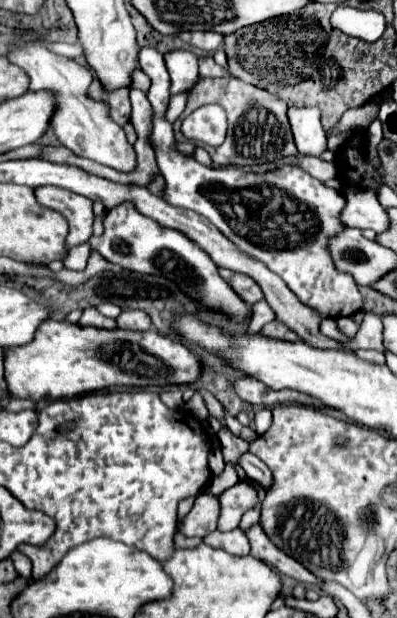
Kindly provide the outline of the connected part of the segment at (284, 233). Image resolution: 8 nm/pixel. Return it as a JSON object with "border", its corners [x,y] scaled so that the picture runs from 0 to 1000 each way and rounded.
{"border":[[[358,76],[350,107],[380,129],[380,227],[395,269],[416,288],[416,324],[516,350],[597,401],[642,414],[713,456],[723,456],[728,469],[809,511],[859,515],[904,505],[914,485],[894,453],[879,443],[849,440],[824,408],[829,379],[864,369],[854,359],[854,343],[869,333],[859,311],[819,304],[798,288],[778,285],[753,269],[713,269],[668,282],[637,282],[592,269],[521,272],[491,256],[451,249],[441,243],[431,197],[416,194],[431,133],[413,89],[390,78]]]}

